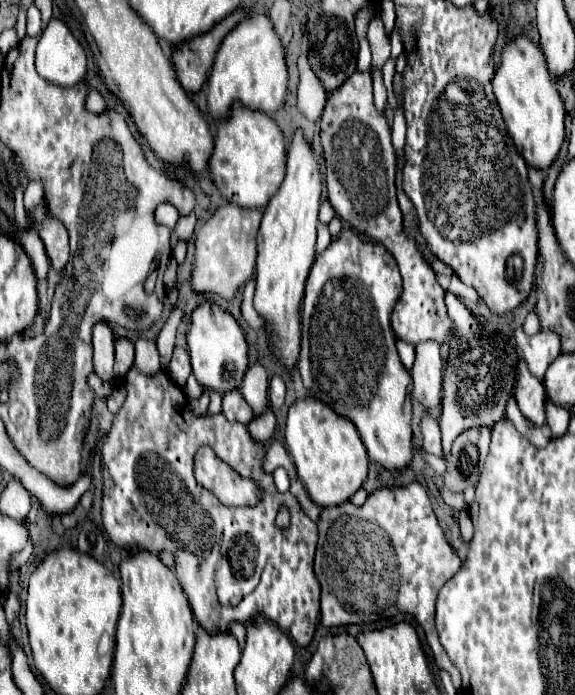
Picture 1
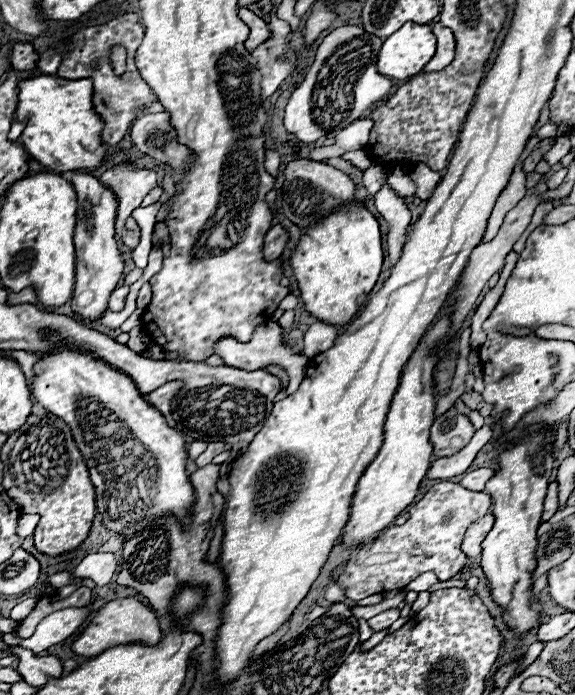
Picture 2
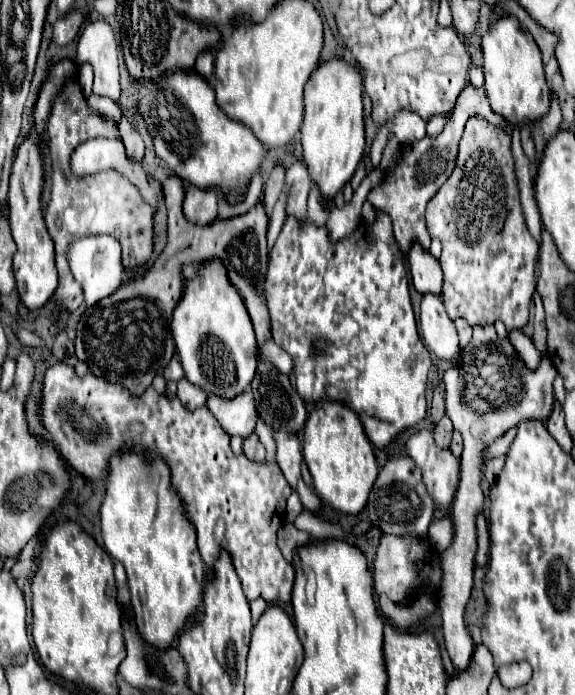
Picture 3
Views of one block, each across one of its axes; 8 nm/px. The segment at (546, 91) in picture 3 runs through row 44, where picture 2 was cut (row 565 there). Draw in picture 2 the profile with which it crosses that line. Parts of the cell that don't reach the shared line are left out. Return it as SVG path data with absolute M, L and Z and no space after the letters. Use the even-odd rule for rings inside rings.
M532 426L528 430L528 436L522 438L518 446L500 454L500 470L486 482L484 490L492 496L492 512L496 516L496 522L482 542L482 570L488 578L494 602L504 610L504 624L518 636L540 624L540 612L532 608L534 604L538 604L532 594L532 572L536 570L536 528L540 526L542 504L554 462L552 440L554 430Z

